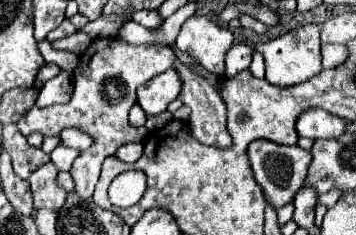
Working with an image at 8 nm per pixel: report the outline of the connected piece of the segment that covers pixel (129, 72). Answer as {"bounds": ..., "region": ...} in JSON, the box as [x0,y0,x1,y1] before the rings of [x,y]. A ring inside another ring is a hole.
{"bounds":[16,37,176,199],"region":[[[108,37],[108,39],[96,39],[84,55],[80,55],[80,65],[74,71],[74,95],[70,103],[66,105],[52,105],[40,109],[38,105],[32,105],[18,121],[16,127],[24,135],[30,135],[32,131],[40,131],[44,137],[58,135],[64,127],[76,127],[84,133],[94,137],[92,153],[80,155],[80,169],[72,169],[72,177],[76,183],[78,195],[82,199],[92,199],[100,167],[106,157],[114,155],[114,149],[138,141],[142,143],[148,135],[146,129],[134,129],[128,123],[128,111],[136,103],[136,89],[138,85],[150,81],[158,73],[172,67],[176,55],[168,45],[160,43],[144,43],[144,45],[130,45],[122,37]]]}

